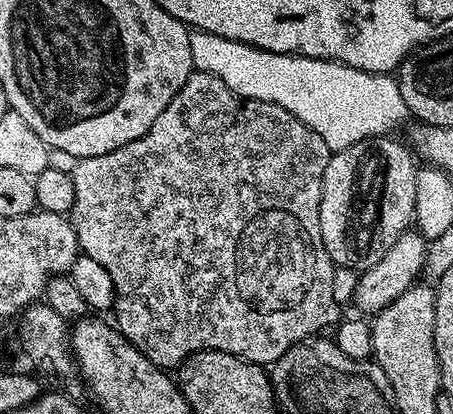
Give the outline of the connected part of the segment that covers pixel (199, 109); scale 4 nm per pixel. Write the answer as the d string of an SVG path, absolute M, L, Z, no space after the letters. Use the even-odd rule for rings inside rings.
M195 70L191 72L188 82L184 82L184 86L180 86L176 98L172 98L172 102L168 102L168 106L164 106L164 114L160 114L160 118L156 118L156 122L152 122L152 126L140 138L130 140L124 146L120 146L108 154L81 157L73 172L74 201L70 207L68 219L78 239L81 255L92 258L92 262L100 262L100 266L104 266L104 270L108 270L108 275L112 278L112 286L114 287L112 317L114 316L115 320L113 320L113 323L118 331L122 333L122 337L132 346L136 346L136 350L140 350L140 354L144 354L144 358L148 358L157 368L163 370L177 369L195 352L223 352L224 354L238 356L241 360L247 360L249 364L269 366L276 363L293 344L298 344L301 340L317 337L321 333L318 332L321 328L328 327L327 329L329 329L331 326L337 325L340 319L340 313L338 313L340 312L340 306L333 300L332 294L333 272L336 266L330 261L330 255L324 246L324 238L320 234L322 175L328 166L331 155L330 147L324 142L324 138L320 138L320 134L316 134L316 130L304 126L304 122L300 122L300 118L288 114L288 110L284 110L284 106L237 96L232 90L228 90L228 86L224 86L224 82L220 82L220 78Z

